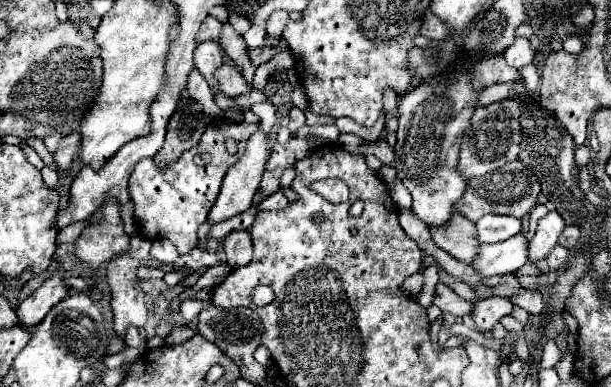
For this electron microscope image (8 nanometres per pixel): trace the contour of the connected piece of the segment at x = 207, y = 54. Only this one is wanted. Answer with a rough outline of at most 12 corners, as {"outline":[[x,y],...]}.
{"outline":[[217,42],[195,48],[195,68],[219,94],[215,70],[225,62]]}

